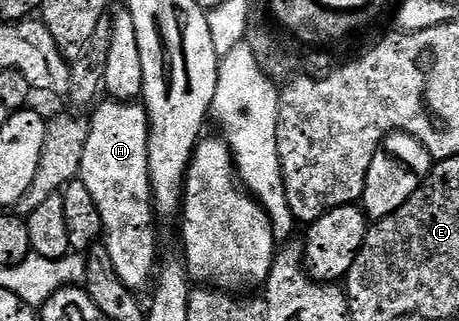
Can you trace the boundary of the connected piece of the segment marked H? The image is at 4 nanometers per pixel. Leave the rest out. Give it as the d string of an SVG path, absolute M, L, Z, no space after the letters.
M106 101L95 111L95 116L90 116L89 130L87 133L87 141L85 143L85 153L81 159L79 166L79 175L84 185L89 189L89 193L93 193L93 201L97 205L97 211L101 213L101 221L103 222L103 239L105 245L109 249L109 257L113 257L113 265L117 268L117 277L121 277L121 281L126 287L132 289L140 289L151 279L151 274L155 271L155 219L157 220L157 212L153 206L153 196L151 194L151 170L149 169L149 157L147 156L147 136L149 128L147 125L146 110L138 102L121 103L118 101Z

